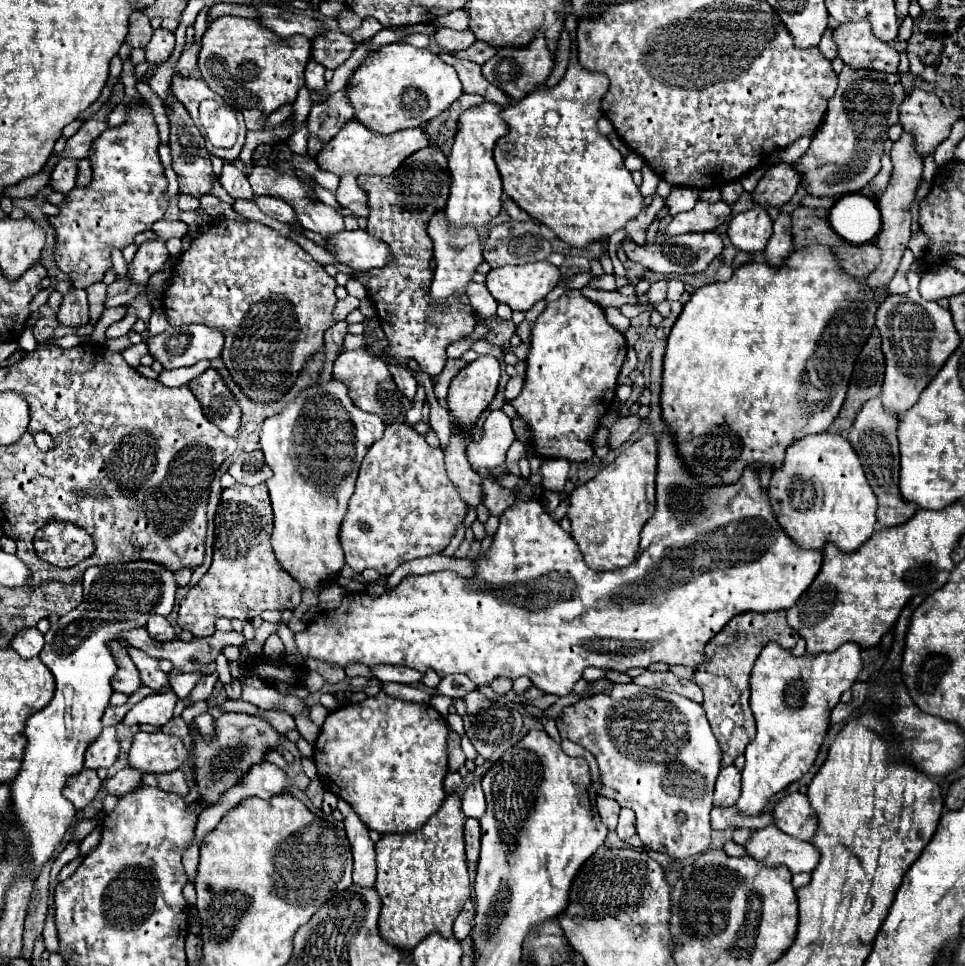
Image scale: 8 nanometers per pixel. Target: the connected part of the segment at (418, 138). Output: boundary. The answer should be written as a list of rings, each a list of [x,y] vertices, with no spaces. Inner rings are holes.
[[[356,118],[348,120],[340,132],[322,148],[322,152],[318,154],[316,162],[322,170],[334,172],[338,176],[350,172],[354,176],[360,174],[378,174],[378,176],[388,176],[392,174],[410,154],[430,146],[432,140],[428,140],[426,136],[426,128],[404,128],[400,132],[394,132],[392,136],[380,136],[378,132],[372,132],[370,128],[364,128],[364,124],[360,124]]]

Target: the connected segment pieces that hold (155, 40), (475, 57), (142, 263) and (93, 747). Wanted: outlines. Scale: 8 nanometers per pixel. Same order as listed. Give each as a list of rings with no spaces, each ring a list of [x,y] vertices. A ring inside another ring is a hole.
[[[156,28],[152,34],[152,40],[144,48],[146,60],[150,64],[162,64],[174,50],[174,34],[166,28]]]
[[[482,40],[474,42],[474,44],[472,44],[470,48],[466,48],[464,52],[456,52],[458,58],[466,58],[466,60],[476,62],[476,64],[480,64],[480,66],[482,66],[486,60],[490,60],[494,54],[496,54],[496,48],[490,46],[490,44],[486,44],[486,42],[482,42]]]
[[[160,236],[140,244],[134,260],[128,265],[128,276],[132,283],[125,293],[112,298],[112,306],[126,304],[138,292],[142,292],[144,286],[146,286],[146,280],[164,266],[166,258],[168,258],[168,248],[166,248],[166,242]]]
[[[104,728],[102,734],[88,746],[84,766],[98,770],[98,768],[110,768],[120,752],[120,742],[116,736],[116,728]]]

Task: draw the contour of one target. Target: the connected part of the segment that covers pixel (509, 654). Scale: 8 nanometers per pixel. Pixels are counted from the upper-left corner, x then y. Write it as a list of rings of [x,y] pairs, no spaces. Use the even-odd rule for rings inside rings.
[[[670,432],[660,434],[658,440],[658,474],[656,474],[656,512],[654,516],[644,524],[642,530],[642,542],[640,542],[640,554],[634,560],[634,564],[620,568],[616,572],[594,572],[592,568],[588,568],[582,560],[582,552],[576,544],[576,540],[572,538],[572,534],[564,532],[560,522],[554,520],[550,514],[544,512],[542,504],[538,500],[516,500],[512,504],[512,508],[506,508],[504,514],[500,516],[500,526],[494,534],[492,546],[482,552],[476,554],[472,558],[474,570],[476,574],[470,578],[462,578],[456,572],[432,572],[432,574],[424,574],[424,576],[406,576],[394,590],[384,592],[380,598],[372,598],[366,592],[350,592],[342,598],[340,608],[338,610],[326,610],[318,616],[316,622],[308,624],[306,630],[296,632],[294,634],[294,642],[296,648],[302,656],[302,666],[306,658],[314,658],[318,662],[328,662],[340,668],[346,668],[348,664],[366,664],[366,666],[406,666],[406,668],[414,668],[420,674],[426,674],[426,670],[434,670],[440,678],[454,674],[454,672],[462,672],[466,674],[476,686],[488,686],[494,678],[520,678],[520,676],[528,676],[532,680],[532,684],[546,692],[546,694],[556,694],[560,698],[570,696],[574,684],[582,678],[582,672],[590,666],[596,668],[604,668],[604,670],[618,670],[618,672],[626,672],[630,668],[648,668],[652,662],[666,662],[666,664],[684,664],[684,666],[692,666],[698,668],[704,660],[704,648],[706,644],[726,626],[726,622],[730,618],[734,618],[736,614],[742,612],[770,612],[770,610],[788,610],[792,608],[792,604],[796,604],[796,600],[804,594],[804,590],[812,584],[812,580],[816,578],[820,564],[822,564],[822,552],[820,550],[810,550],[810,548],[802,548],[798,546],[786,532],[784,528],[778,524],[774,512],[772,512],[772,504],[768,498],[768,490],[764,490],[760,486],[760,478],[758,472],[748,466],[744,470],[744,474],[740,476],[738,482],[734,484],[726,484],[726,486],[708,486],[708,484],[700,484],[700,480],[696,480],[696,476],[690,476],[688,468],[684,466],[684,460],[678,454],[676,442],[672,438]]]

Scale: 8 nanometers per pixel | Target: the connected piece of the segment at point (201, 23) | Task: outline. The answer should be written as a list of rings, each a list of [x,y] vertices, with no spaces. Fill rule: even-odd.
[[[206,6],[206,8],[203,8],[198,16],[196,17],[196,20],[194,22],[194,28],[195,28],[195,39],[199,40],[202,38],[205,30],[208,27],[208,22],[206,20],[206,17],[209,13],[210,7]]]

